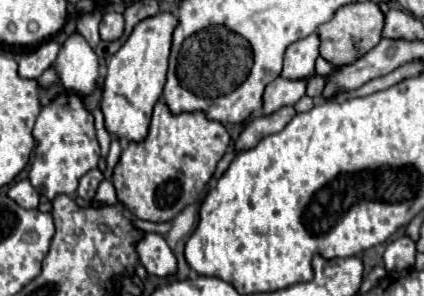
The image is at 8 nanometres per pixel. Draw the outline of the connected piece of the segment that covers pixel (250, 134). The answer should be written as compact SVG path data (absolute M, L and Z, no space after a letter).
M285 106L281 110L277 110L275 114L269 114L269 116L257 116L253 118L243 134L235 140L235 152L245 152L249 148L255 148L255 144L263 138L263 136L269 136L271 132L279 132L279 128L285 128L287 120L291 120L295 116L295 108L293 106Z

